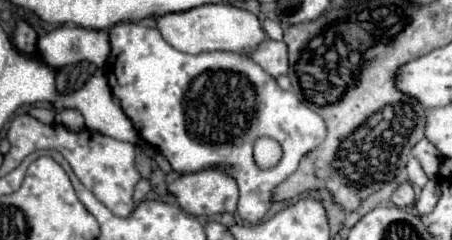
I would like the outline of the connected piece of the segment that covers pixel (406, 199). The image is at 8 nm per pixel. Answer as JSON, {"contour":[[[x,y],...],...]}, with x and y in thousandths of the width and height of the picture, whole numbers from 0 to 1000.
{"contour":[[[892,758],[892,767],[883,767],[883,783],[869,800],[865,833],[869,833],[869,850],[874,850],[874,858],[883,858],[883,867],[914,850],[914,833],[918,833],[914,783],[909,783],[905,767],[896,767],[896,758]]]}

